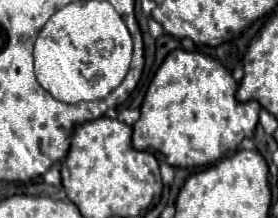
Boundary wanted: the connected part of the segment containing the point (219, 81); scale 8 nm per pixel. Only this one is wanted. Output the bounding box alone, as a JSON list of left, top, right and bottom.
[133,50,259,168]

